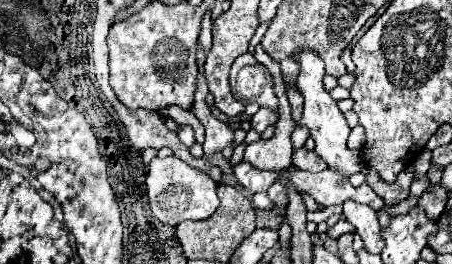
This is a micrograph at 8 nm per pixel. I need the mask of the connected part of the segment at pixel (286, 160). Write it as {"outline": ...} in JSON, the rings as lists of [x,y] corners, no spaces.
{"outline":[[[260,43],[255,48],[254,57],[269,70],[274,79],[274,91],[279,100],[279,119],[272,139],[268,139],[268,141],[258,139],[258,141],[246,145],[244,161],[248,161],[252,167],[262,169],[262,171],[264,169],[266,171],[282,171],[282,169],[286,169],[290,165],[290,155],[292,155],[290,133],[292,133],[292,129],[296,125],[292,121],[292,111],[286,95],[286,87],[279,63],[268,56]]]}

